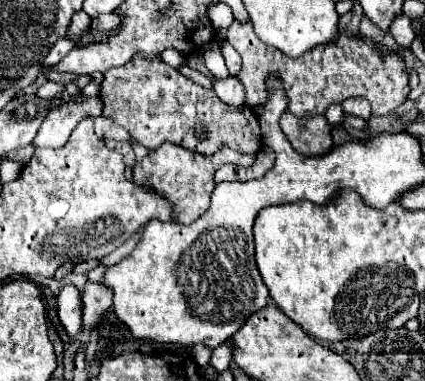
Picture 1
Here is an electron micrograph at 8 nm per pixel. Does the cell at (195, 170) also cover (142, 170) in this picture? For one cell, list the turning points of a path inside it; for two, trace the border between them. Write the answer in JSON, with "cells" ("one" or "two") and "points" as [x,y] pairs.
{"cells":"one","points":[[169,164]]}

